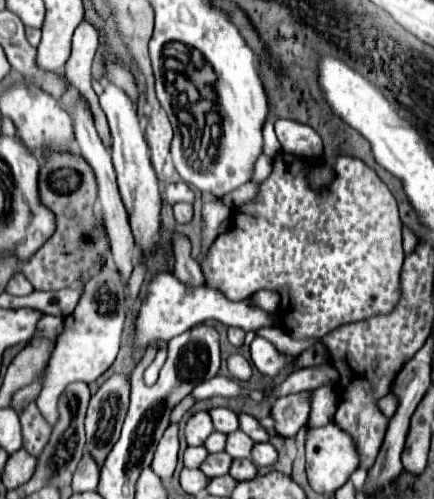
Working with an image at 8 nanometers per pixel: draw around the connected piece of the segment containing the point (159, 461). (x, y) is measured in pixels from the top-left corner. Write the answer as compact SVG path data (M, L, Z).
M170 425L164 431L164 437L160 439L154 459L152 459L152 471L162 479L170 479L174 469L176 469L176 459L178 459L178 425Z

